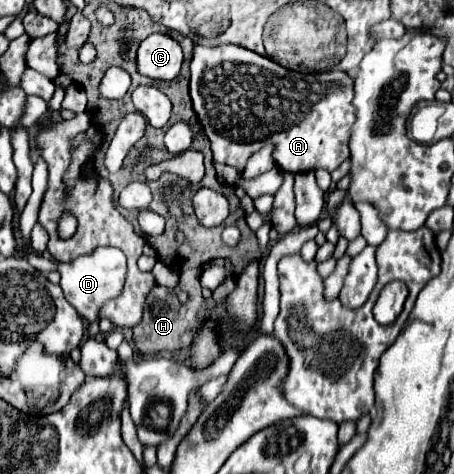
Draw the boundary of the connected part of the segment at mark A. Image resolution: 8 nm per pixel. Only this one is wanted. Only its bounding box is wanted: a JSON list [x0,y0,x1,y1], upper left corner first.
[191,45,355,173]

